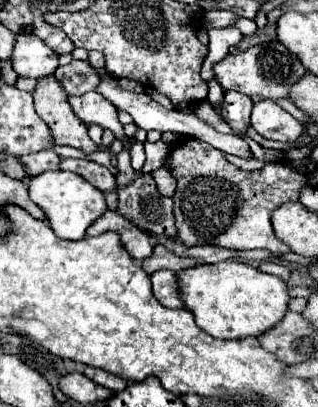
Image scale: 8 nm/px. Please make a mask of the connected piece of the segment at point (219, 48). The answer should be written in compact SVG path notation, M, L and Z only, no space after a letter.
M230 26L230 28L210 28L206 32L210 36L210 42L208 42L210 52L208 52L208 58L206 58L204 66L202 66L200 76L206 82L210 82L212 80L212 62L218 62L222 56L226 56L228 54L228 48L230 46L236 46L242 40L242 34L234 26Z

